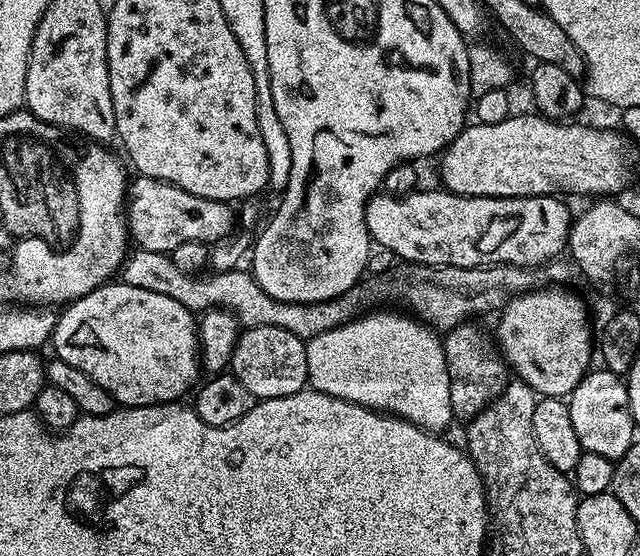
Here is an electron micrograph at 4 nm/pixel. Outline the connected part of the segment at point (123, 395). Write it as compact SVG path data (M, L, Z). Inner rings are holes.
M113 282L88 289L83 298L72 301L66 312L58 315L51 337L56 359L95 378L118 405L126 408L177 402L184 392L192 393L197 375L203 372L199 324L194 313L167 294L109 283Z

